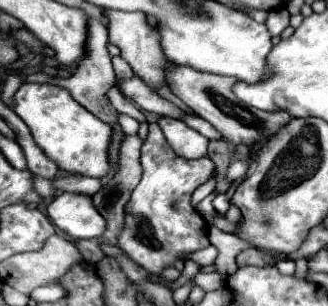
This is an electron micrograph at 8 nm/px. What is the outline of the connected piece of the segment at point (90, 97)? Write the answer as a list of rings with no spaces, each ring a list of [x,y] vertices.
[[[88,17],[88,23],[86,23],[86,55],[78,61],[76,73],[70,75],[70,77],[66,77],[66,79],[58,79],[58,77],[51,77],[39,72],[27,75],[23,82],[52,82],[56,83],[56,85],[62,85],[90,113],[98,115],[106,123],[116,123],[118,121],[118,111],[116,109],[110,109],[110,101],[106,101],[106,89],[116,83],[116,75],[114,75],[114,69],[112,69],[112,57],[110,57],[106,45],[108,45],[108,29],[106,29],[106,25],[100,23],[94,17]]]

